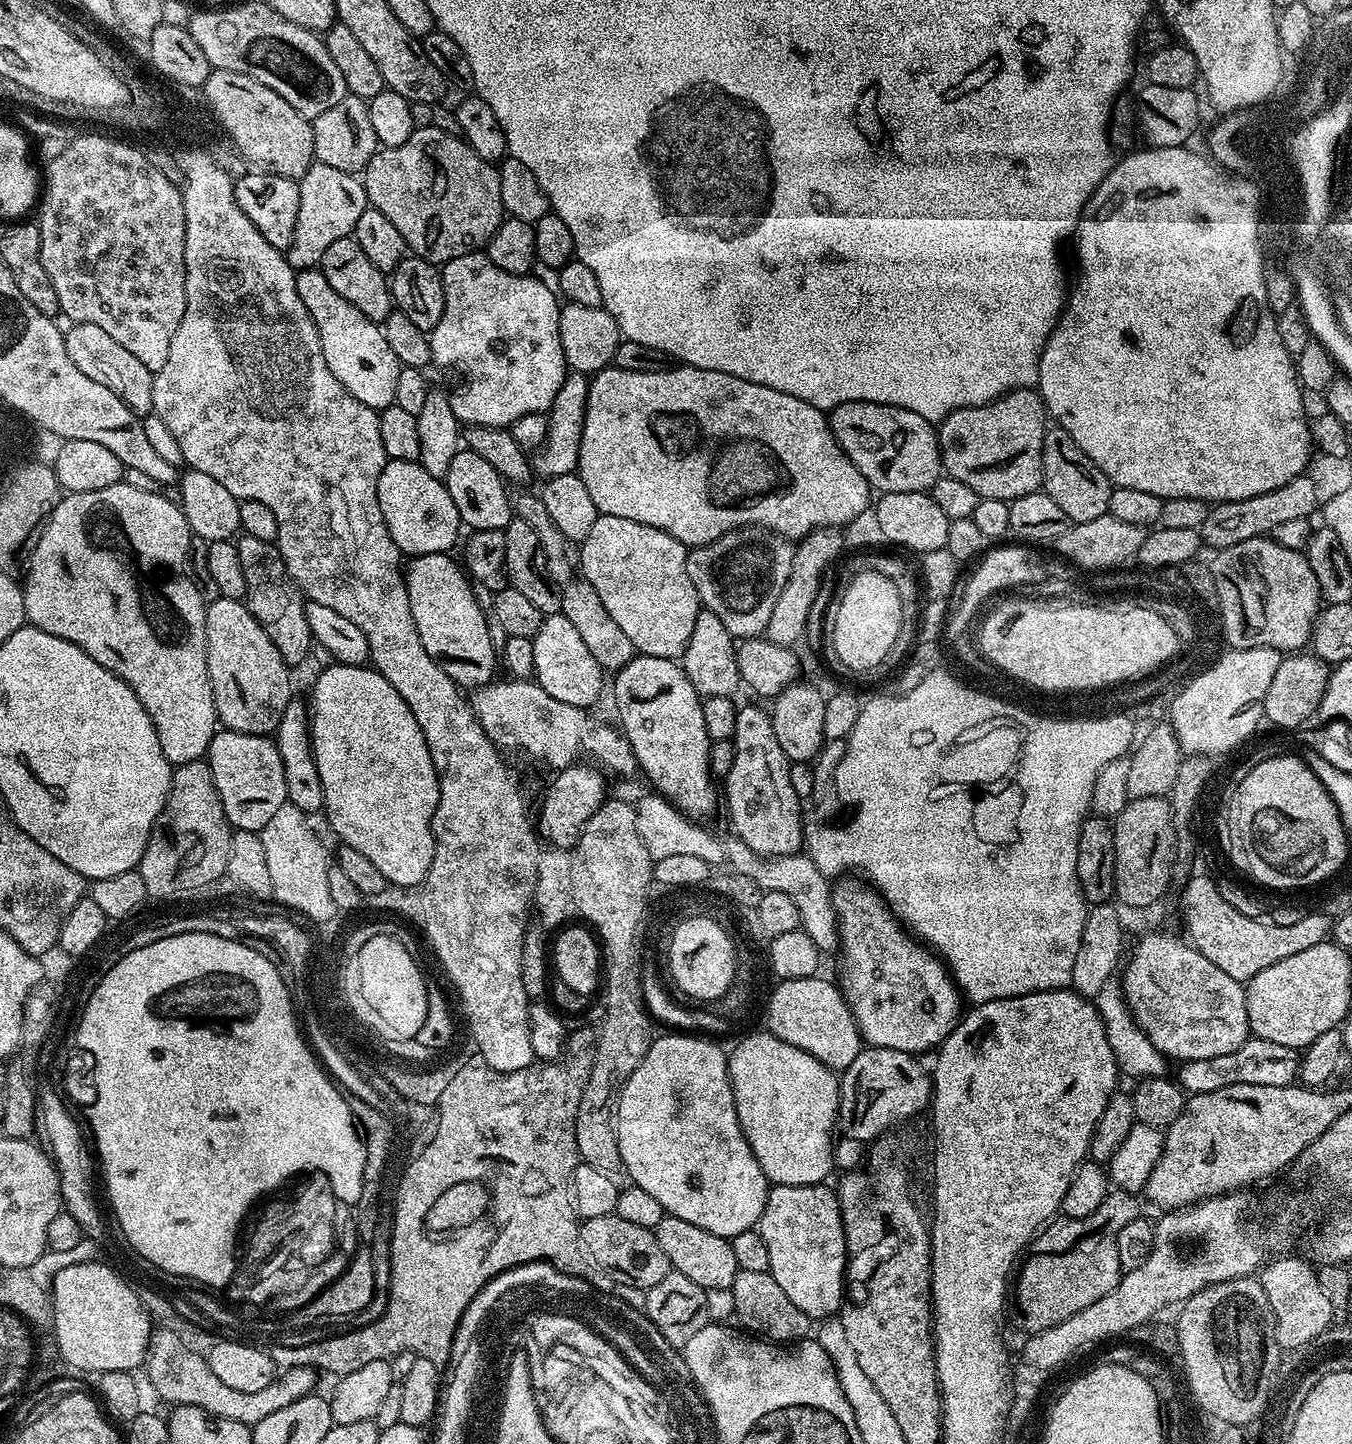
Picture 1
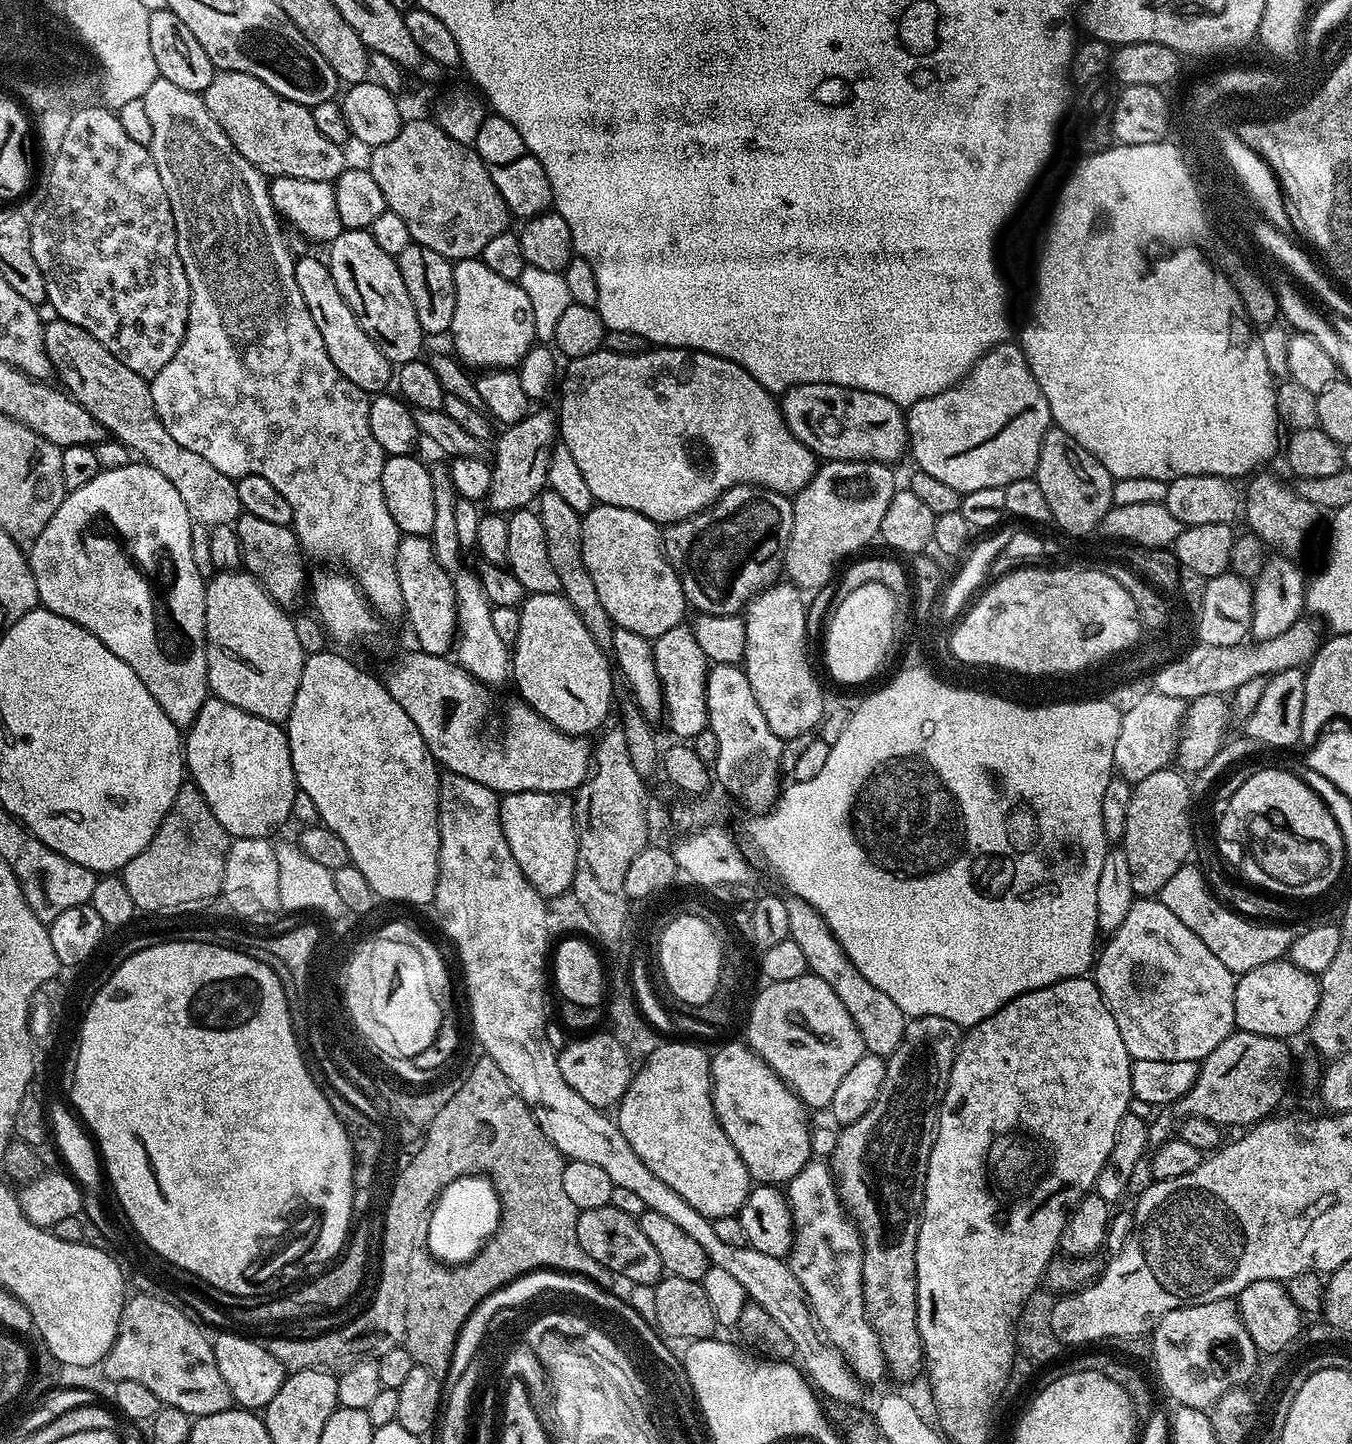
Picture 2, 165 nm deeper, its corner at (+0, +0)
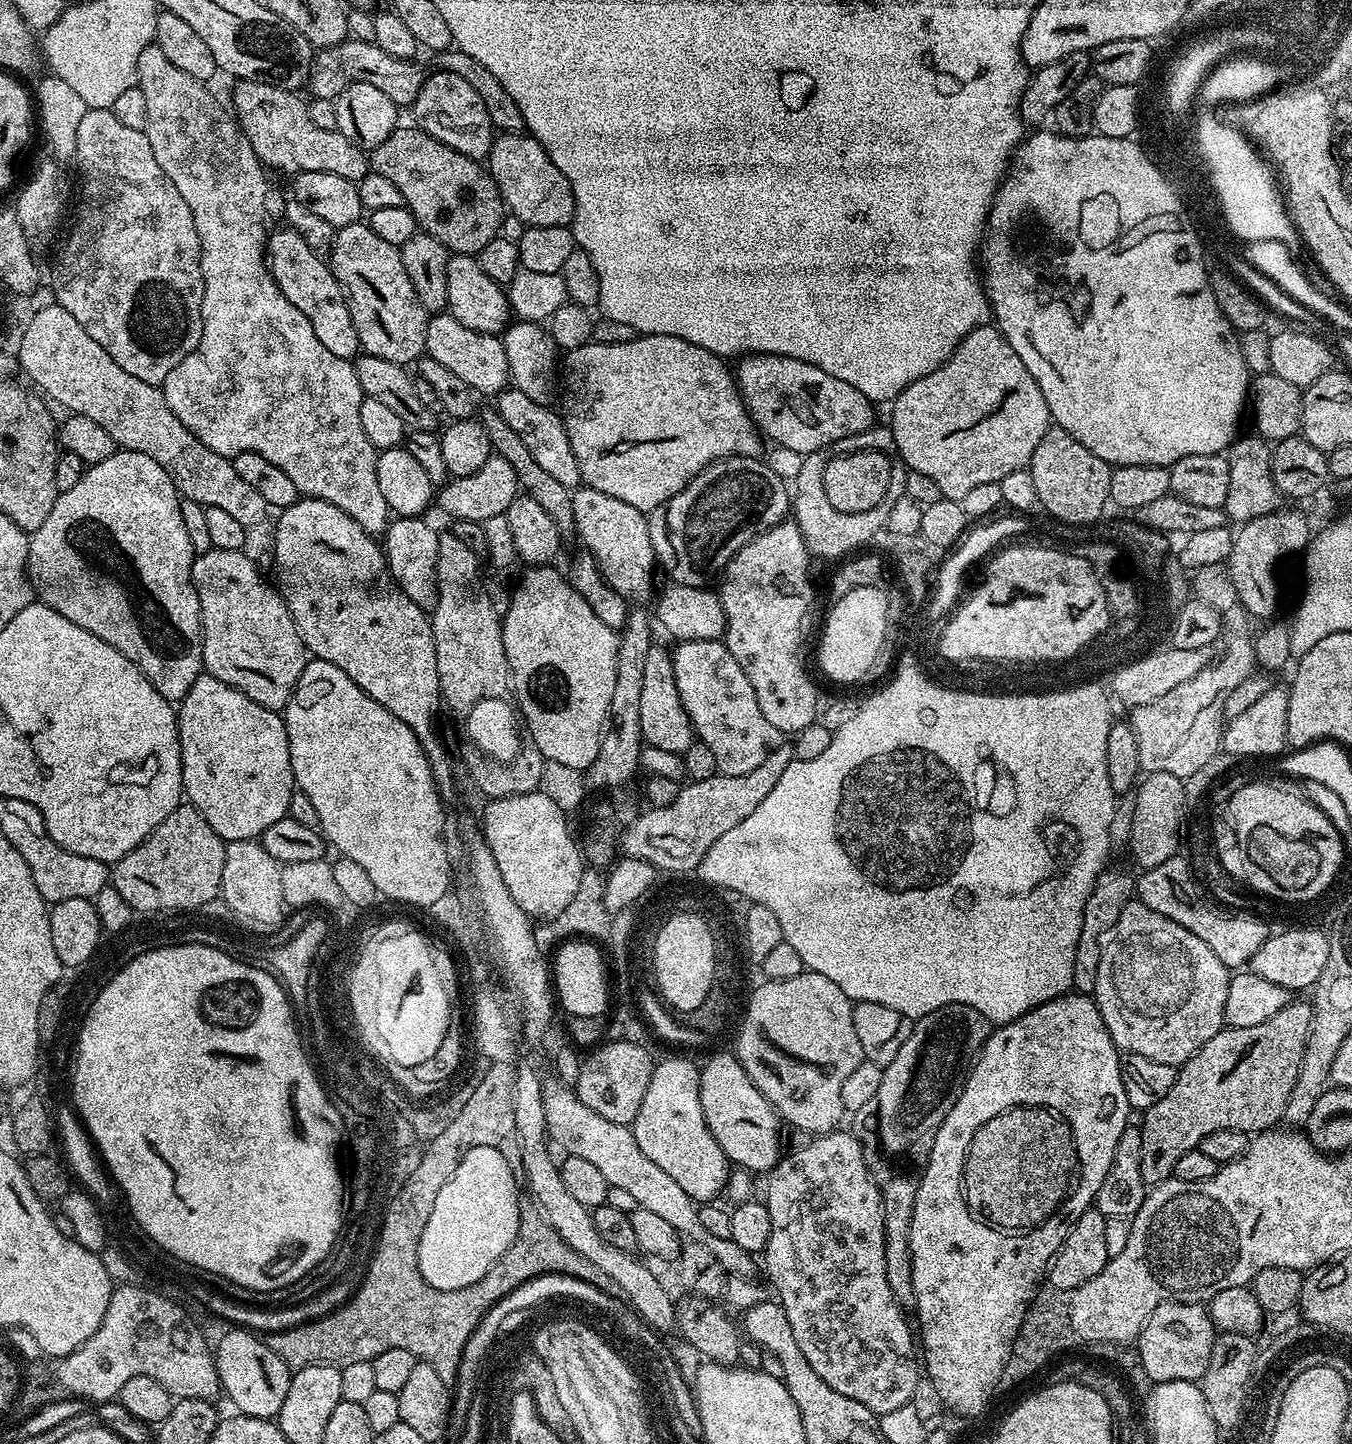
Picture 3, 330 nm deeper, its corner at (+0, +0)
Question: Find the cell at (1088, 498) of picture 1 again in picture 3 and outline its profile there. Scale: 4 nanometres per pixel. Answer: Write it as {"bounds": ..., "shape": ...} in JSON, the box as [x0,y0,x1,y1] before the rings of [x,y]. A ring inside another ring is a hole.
{"bounds":[1028,426,1113,525],"shape":[[[1049,426],[1042,434],[1042,442],[1034,449],[1034,458],[1028,463],[1028,473],[1034,478],[1038,490],[1038,504],[1056,520],[1064,524],[1095,525],[1104,507],[1109,507],[1110,474],[1113,465],[1102,462],[1098,454],[1090,454],[1078,438],[1070,438],[1066,430]]]}

